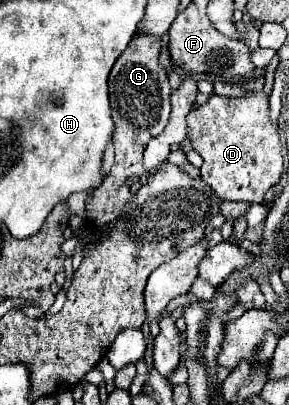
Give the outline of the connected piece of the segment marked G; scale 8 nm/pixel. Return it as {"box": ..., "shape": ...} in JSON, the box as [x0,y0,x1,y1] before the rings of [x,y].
{"box":[85,36,171,226],"shape":[[[135,36],[127,50],[117,58],[109,74],[109,98],[115,120],[115,164],[105,176],[103,184],[91,192],[85,204],[85,218],[95,226],[105,226],[113,222],[127,202],[133,200],[135,188],[129,180],[139,184],[147,182],[147,172],[143,168],[143,150],[149,140],[163,132],[171,112],[171,88],[165,70],[159,66],[159,38],[157,36]]]}

